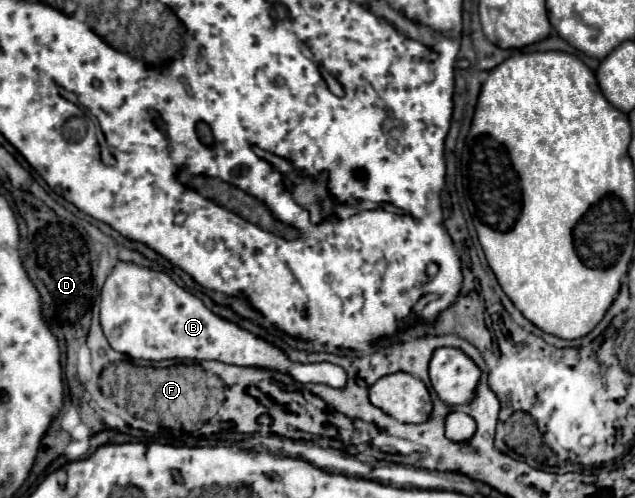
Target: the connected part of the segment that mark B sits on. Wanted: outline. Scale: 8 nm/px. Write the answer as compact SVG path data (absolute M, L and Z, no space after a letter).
M118 261L106 277L100 297L100 323L110 347L132 359L214 359L238 367L258 367L286 373L298 383L326 383L336 389L346 387L346 371L342 367L332 363L304 365L292 361L282 349L212 313L202 299L176 285L168 273Z

